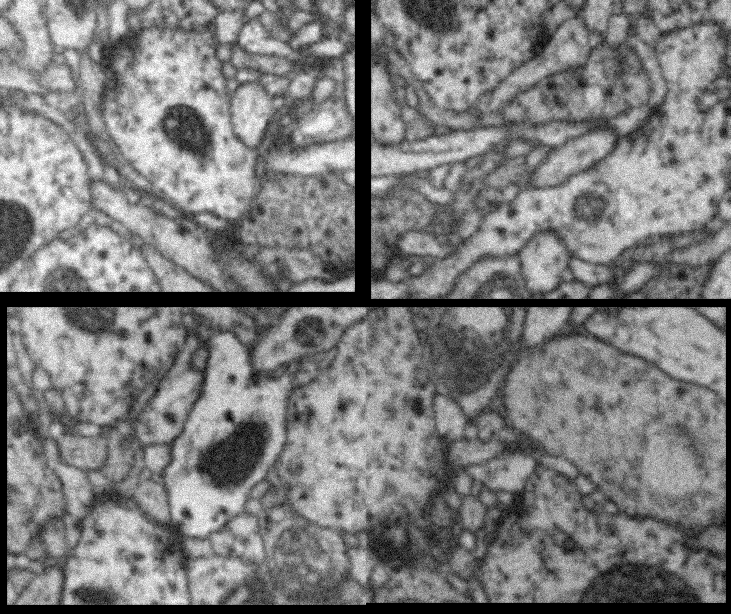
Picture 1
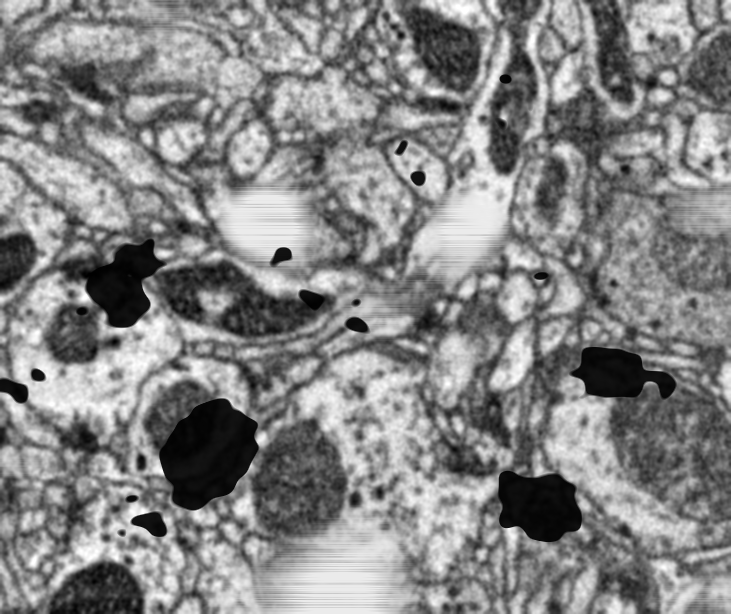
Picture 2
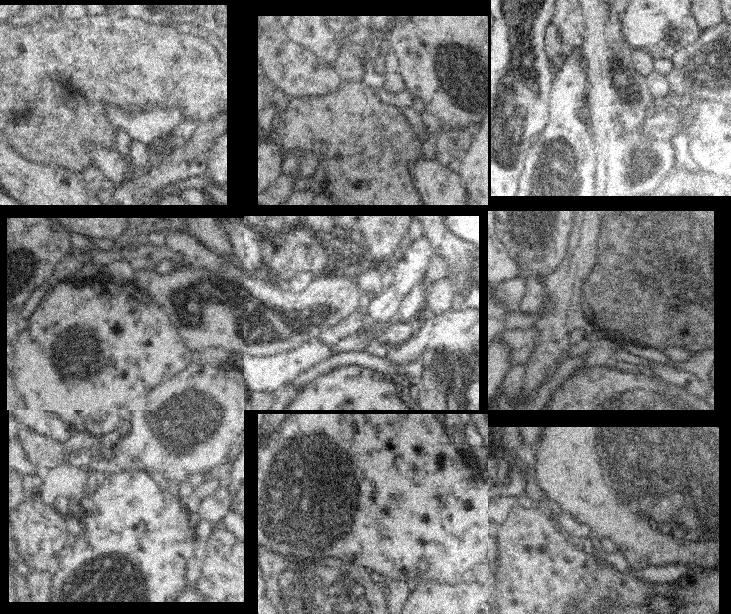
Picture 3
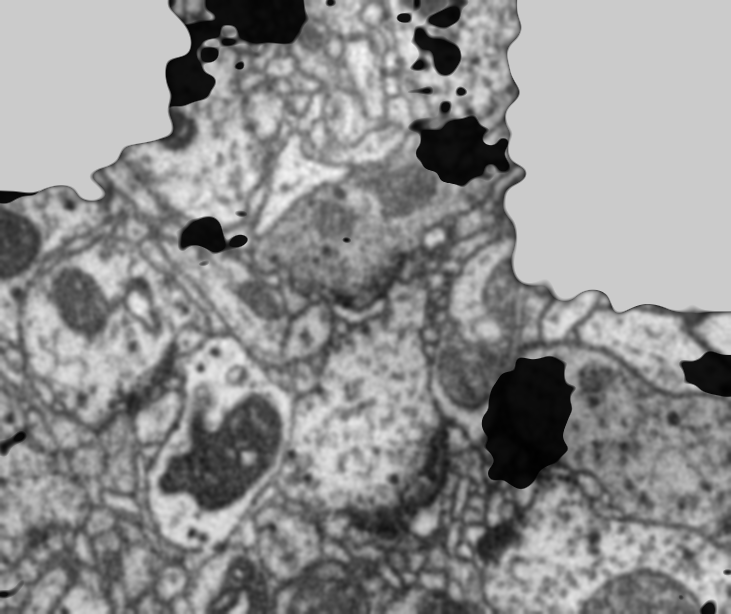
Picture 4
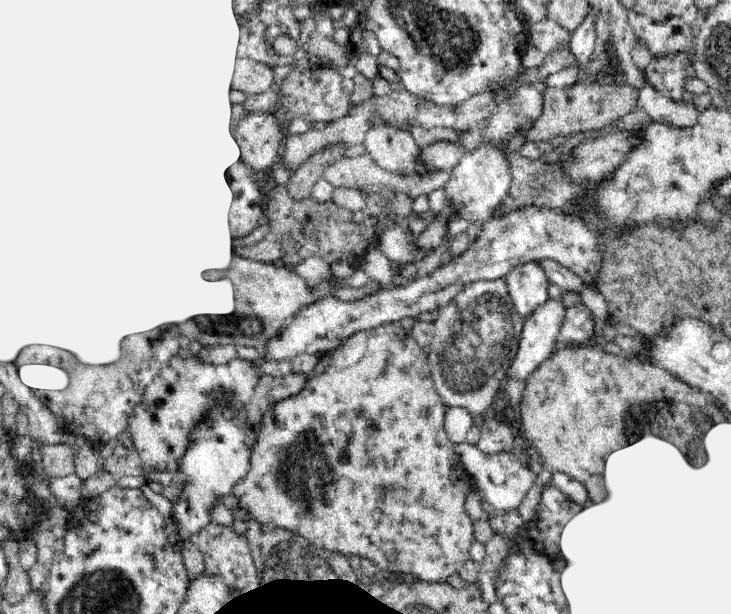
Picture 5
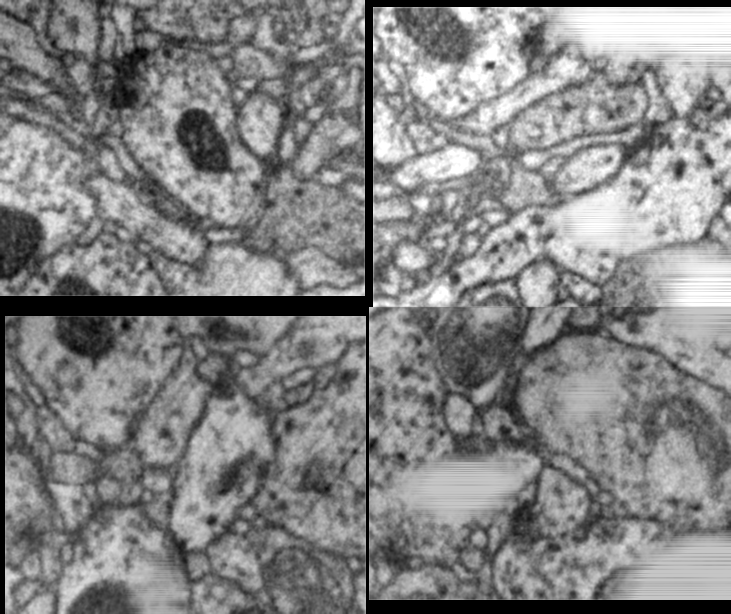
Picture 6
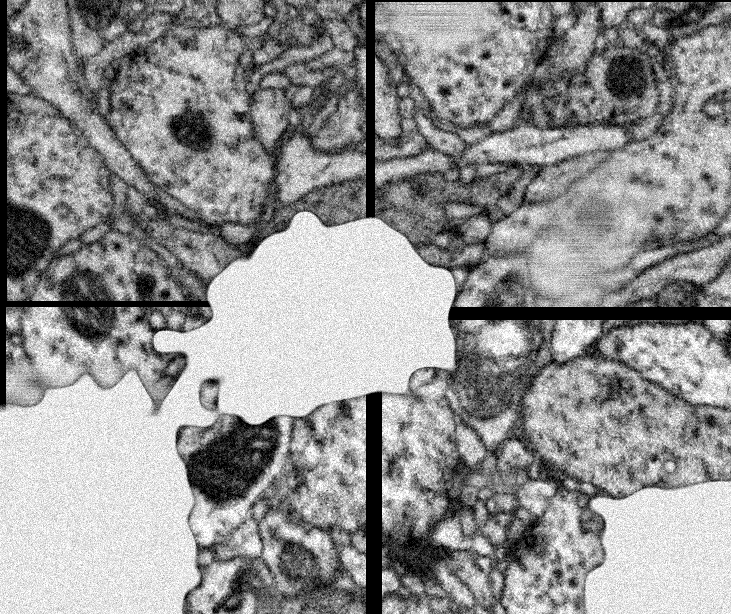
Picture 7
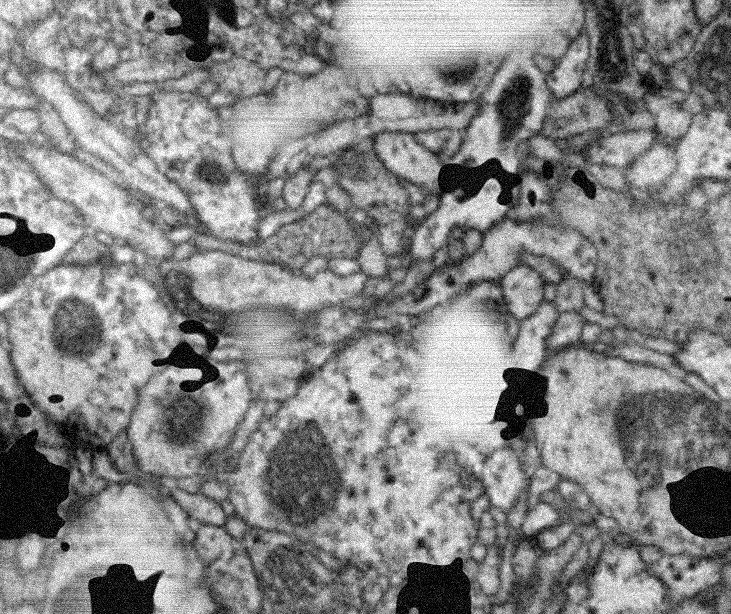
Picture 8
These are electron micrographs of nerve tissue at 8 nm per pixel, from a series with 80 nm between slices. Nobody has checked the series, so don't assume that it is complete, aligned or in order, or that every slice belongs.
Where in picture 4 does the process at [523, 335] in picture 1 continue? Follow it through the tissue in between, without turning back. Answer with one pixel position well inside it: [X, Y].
[572, 306]

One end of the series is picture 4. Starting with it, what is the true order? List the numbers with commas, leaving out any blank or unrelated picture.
4, 7, 1, 6, 5, 8, 2, 3

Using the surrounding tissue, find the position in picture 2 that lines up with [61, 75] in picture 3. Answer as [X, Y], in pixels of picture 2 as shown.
[78, 70]

